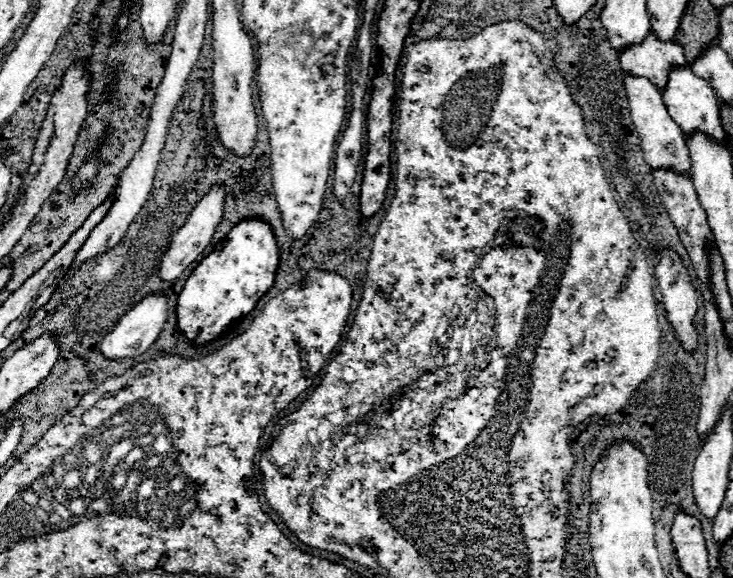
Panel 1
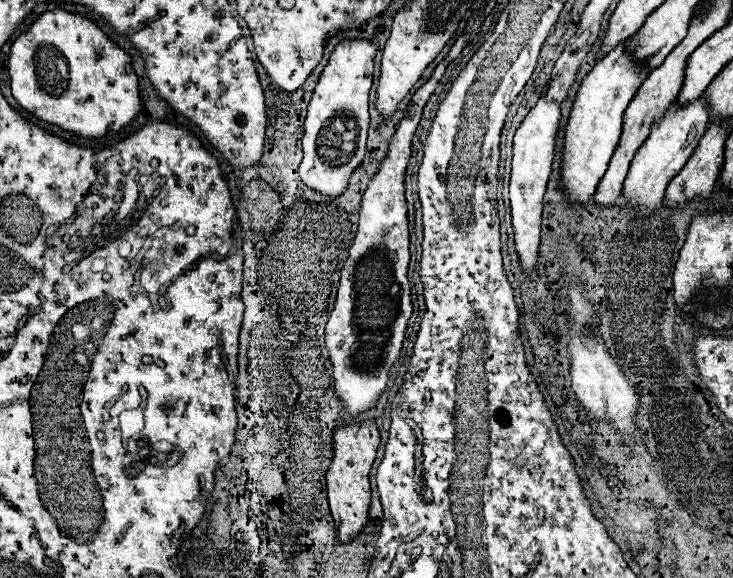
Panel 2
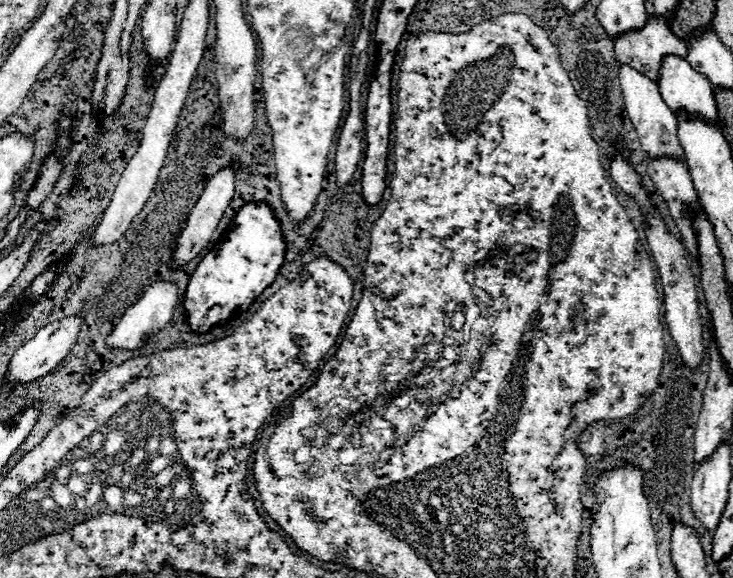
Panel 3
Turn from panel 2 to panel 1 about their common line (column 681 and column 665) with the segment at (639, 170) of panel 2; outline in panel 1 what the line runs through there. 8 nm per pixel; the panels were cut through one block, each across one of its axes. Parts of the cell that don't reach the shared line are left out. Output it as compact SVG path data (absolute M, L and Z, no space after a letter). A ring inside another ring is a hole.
M626 76L626 94L628 94L628 102L630 102L632 122L640 136L644 160L650 164L650 168L690 174L690 152L686 146L686 138L684 138L680 126L674 124L674 120L670 118L670 114L664 106L664 100L662 100L662 92L646 78Z

